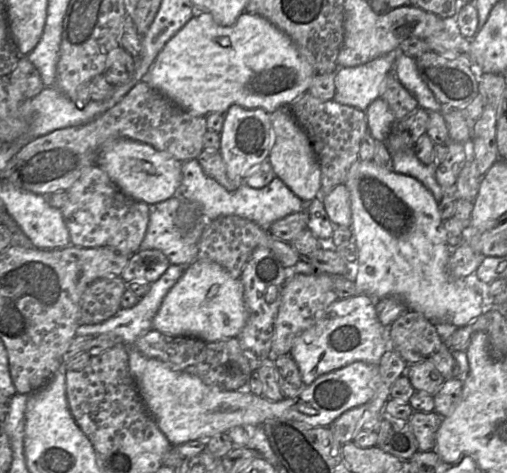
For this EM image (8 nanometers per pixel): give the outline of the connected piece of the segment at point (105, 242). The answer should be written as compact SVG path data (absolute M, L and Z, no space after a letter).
M98 164L87 167L80 178L67 190L67 193L68 199L61 211L70 234L72 246L84 248L112 247L127 256L139 250L147 230L150 206L123 193Z

